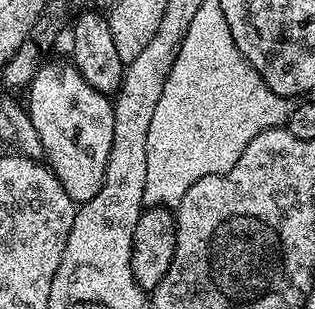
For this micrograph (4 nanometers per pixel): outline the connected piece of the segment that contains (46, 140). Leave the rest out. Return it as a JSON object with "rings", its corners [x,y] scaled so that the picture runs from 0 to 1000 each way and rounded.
{"rings":[[[165,201],[102,252],[83,324],[83,382],[114,417],[114,447],[140,482],[149,534],[210,608],[210,634],[244,660],[298,647],[337,570],[349,466],[362,466],[356,330],[263,256],[229,207],[187,214]]]}

